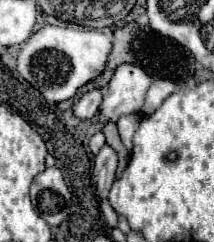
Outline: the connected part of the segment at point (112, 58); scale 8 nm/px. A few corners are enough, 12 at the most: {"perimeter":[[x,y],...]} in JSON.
{"perimeter":[[138,23],[114,29],[104,73],[80,93],[108,85],[122,63],[184,83],[194,61],[172,39],[138,39]]}

